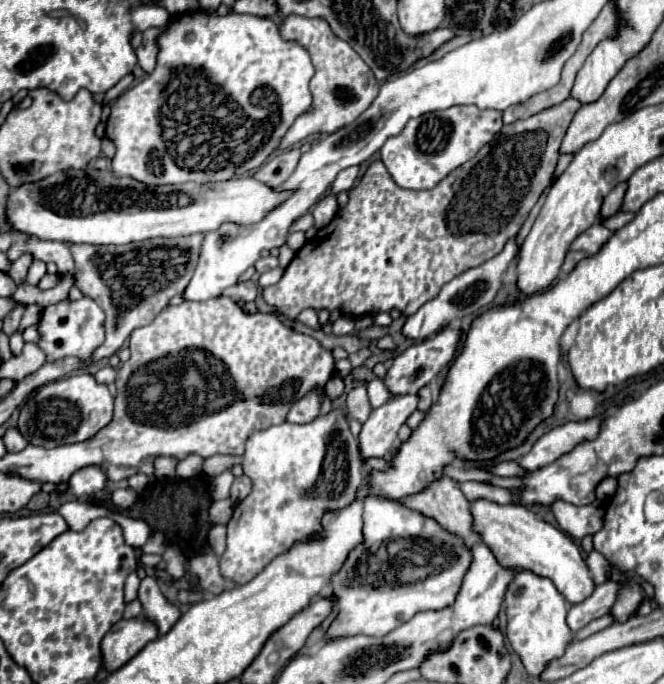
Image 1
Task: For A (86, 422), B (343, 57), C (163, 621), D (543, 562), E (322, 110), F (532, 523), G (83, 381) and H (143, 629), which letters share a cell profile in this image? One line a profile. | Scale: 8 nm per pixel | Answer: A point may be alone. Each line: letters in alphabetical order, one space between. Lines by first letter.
A G
B E
C
D F
H

